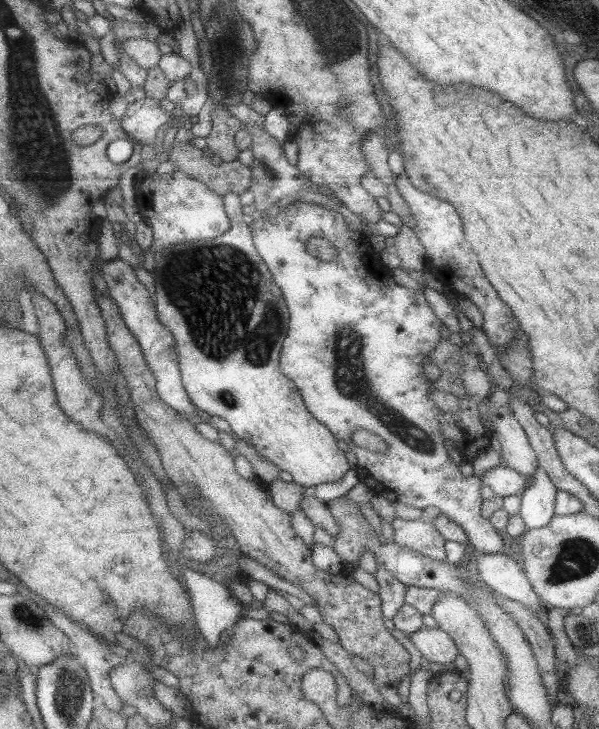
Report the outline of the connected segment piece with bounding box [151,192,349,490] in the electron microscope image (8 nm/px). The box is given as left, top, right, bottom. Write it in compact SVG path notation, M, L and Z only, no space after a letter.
M226 192L221 197L224 211L230 220L230 227L223 234L220 234L215 239L205 240L205 242L185 242L185 244L180 242L154 255L155 268L152 277L155 283L155 293L151 293L151 295L153 297L153 306L155 306L155 316L167 328L167 332L173 338L173 348L176 352L175 360L179 364L179 376L181 376L183 388L190 402L196 408L202 410L206 417L219 416L219 418L226 420L229 428L231 428L231 432L235 434L235 438L247 442L247 445L253 447L261 458L277 466L281 470L282 475L290 479L291 482L300 484L310 490L322 482L339 483L343 474L349 469L347 458L343 455L344 452L337 449L337 440L331 432L327 431L325 425L315 420L307 412L296 386L280 372L278 362L280 350L289 326L289 311L287 311L287 304L285 304L283 297L281 297L281 289L273 282L268 266L254 247L250 226L243 221L243 212L246 209L241 205L239 195L234 192Z

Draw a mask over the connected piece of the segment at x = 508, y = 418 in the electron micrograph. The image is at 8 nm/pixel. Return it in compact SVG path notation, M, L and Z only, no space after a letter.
M483 407L490 415L492 432L501 444L500 458L502 465L517 474L530 478L537 466L536 454L531 450L522 426L512 413L497 407Z

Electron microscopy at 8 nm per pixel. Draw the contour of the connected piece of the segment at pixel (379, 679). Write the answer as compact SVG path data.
M95 288L94 298L104 321L108 346L116 356L119 371L127 382L136 423L157 449L162 468L178 494L186 494L192 486L196 486L200 499L216 512L220 520L226 522L228 532L238 543L239 552L313 598L322 622L328 624L338 636L338 645L373 668L372 683L376 689L383 686L396 688L401 678L409 672L409 654L389 633L390 626L382 619L378 594L357 584L347 570L333 575L311 563L311 548L307 548L291 528L291 515L279 510L273 504L272 496L257 482L236 473L233 458L219 443L203 438L192 423L158 397L153 374L143 360L136 339L125 327L116 304L108 295L100 295Z

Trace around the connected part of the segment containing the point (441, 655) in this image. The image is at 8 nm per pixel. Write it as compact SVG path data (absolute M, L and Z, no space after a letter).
M422 626L419 630L408 635L415 650L420 652L422 659L429 663L447 664L458 654L451 637L441 629Z

